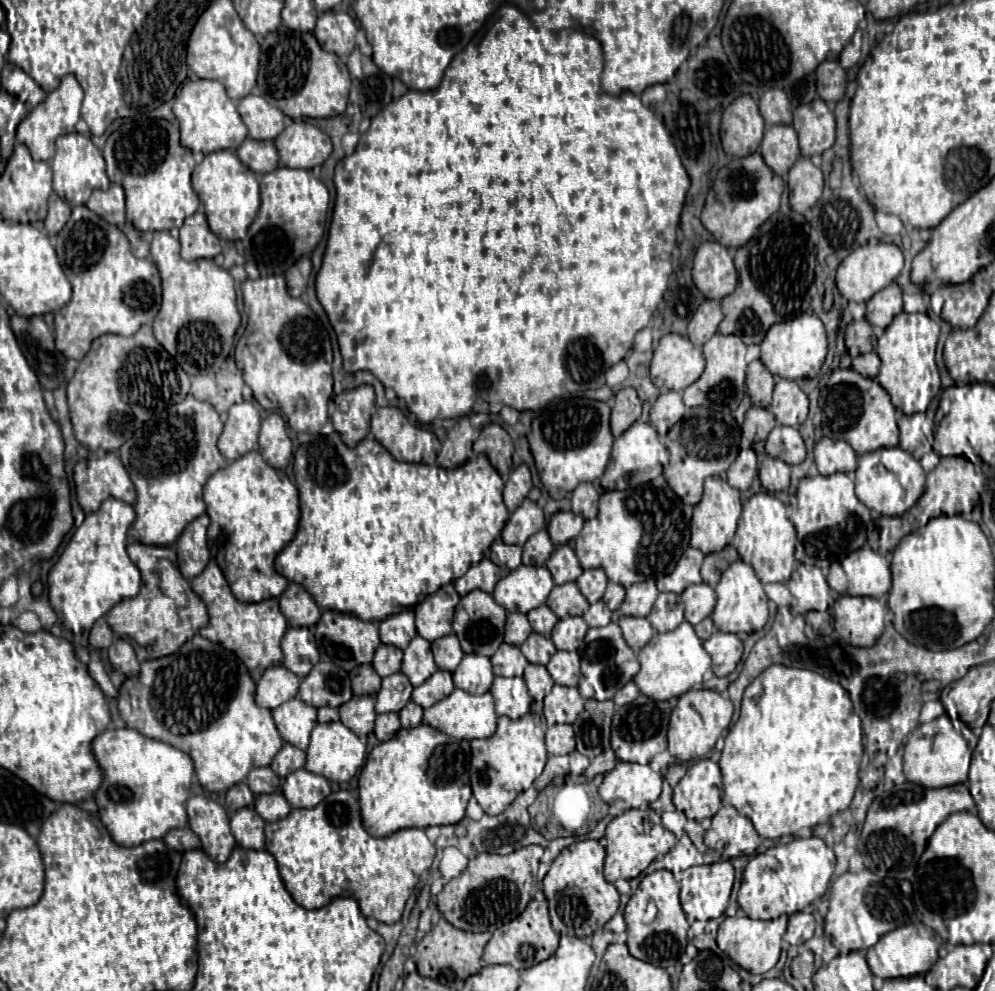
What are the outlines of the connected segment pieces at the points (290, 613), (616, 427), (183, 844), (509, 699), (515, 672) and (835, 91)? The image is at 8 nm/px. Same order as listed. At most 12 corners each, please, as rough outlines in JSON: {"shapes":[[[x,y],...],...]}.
{"shapes":[[[300,584],[280,596],[290,626],[314,626],[320,608]],[[622,388],[612,408],[612,434],[618,438],[642,414],[634,388]],[[186,826],[164,836],[168,848],[186,852],[200,848],[200,838]],[[496,678],[498,716],[520,718],[532,698],[524,678]],[[502,644],[490,660],[496,676],[522,676],[528,660]],[[836,60],[816,70],[818,94],[840,102],[846,90],[846,70]]]}

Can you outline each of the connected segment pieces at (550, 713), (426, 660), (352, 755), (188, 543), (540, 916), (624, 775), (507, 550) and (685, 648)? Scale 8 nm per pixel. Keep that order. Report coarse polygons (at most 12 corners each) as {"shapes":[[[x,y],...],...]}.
{"shapes":[[[554,686],[544,698],[548,726],[572,724],[584,710],[578,688]],[[416,636],[402,672],[420,686],[438,670],[430,642]],[[342,722],[316,724],[306,770],[350,782],[366,744]],[[202,514],[176,542],[178,566],[186,580],[210,560],[206,540],[210,518]],[[546,900],[492,934],[486,964],[516,970],[556,952]],[[618,762],[598,788],[620,810],[656,802],[662,774]],[[502,540],[490,546],[488,558],[502,568],[522,564],[522,548]],[[692,624],[654,634],[638,690],[656,700],[702,686],[712,666]]]}

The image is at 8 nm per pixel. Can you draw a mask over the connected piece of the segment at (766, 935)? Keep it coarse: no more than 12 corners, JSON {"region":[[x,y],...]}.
{"region":[[788,916],[726,918],[718,948],[752,974],[780,958]]}

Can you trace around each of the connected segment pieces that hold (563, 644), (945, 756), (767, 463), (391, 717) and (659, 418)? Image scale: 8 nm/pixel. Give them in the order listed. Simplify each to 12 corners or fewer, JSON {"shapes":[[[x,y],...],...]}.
{"shapes":[[[564,618],[552,630],[558,650],[576,650],[588,632],[584,618]],[[944,714],[910,732],[904,774],[924,788],[968,780],[970,746]],[[766,456],[760,482],[772,494],[788,490],[790,466]],[[394,712],[378,714],[374,734],[380,742],[400,730]],[[680,392],[658,396],[650,424],[660,438],[684,416]]]}

